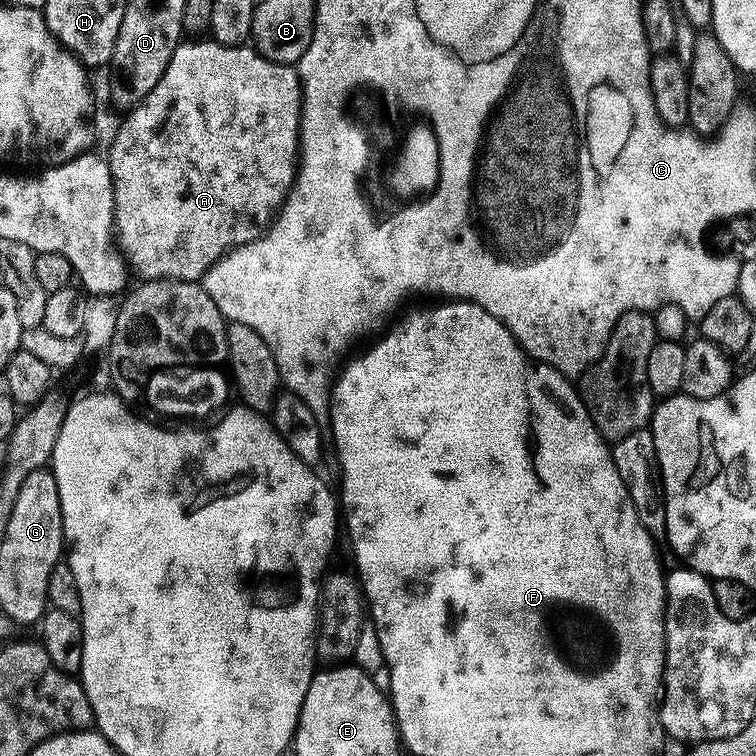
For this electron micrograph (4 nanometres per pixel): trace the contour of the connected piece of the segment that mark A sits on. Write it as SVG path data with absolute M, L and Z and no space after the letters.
M196 38L193 44L176 45L170 62L164 68L162 78L127 113L120 124L112 145L106 151L106 159L112 175L114 204L112 227L114 240L133 273L141 272L144 280L199 281L216 260L233 246L255 240L271 225L294 179L298 164L298 135L300 133L300 74L291 64L279 64L267 60L252 46L218 44L211 38Z

